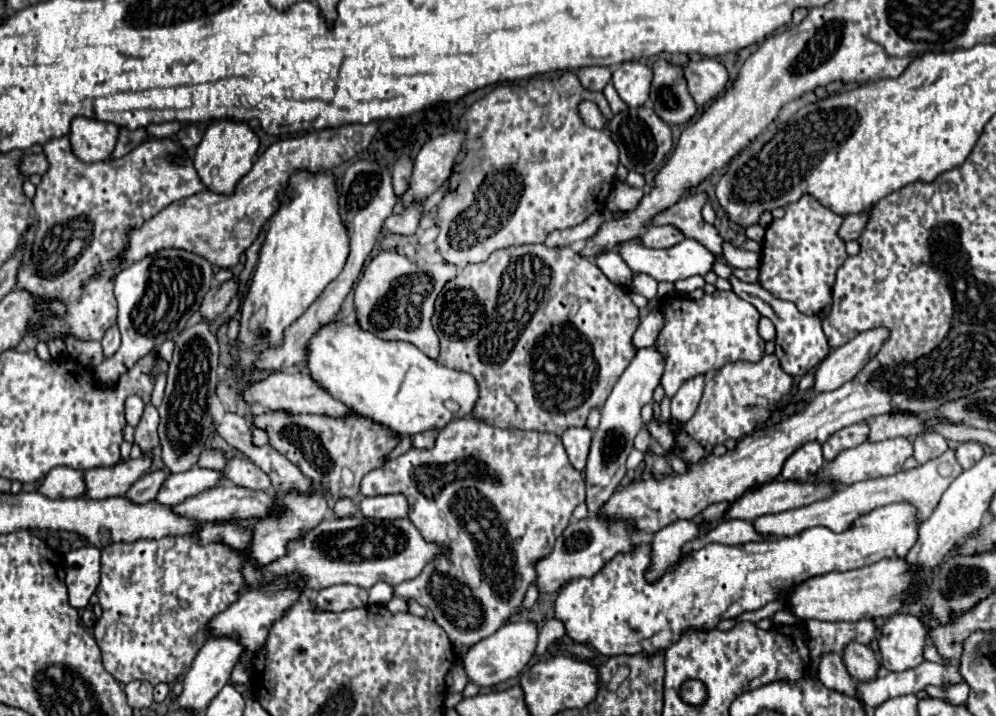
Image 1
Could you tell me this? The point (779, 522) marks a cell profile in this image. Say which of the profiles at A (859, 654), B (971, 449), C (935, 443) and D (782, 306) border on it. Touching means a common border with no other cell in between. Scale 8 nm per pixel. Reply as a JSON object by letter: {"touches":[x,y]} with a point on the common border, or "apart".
{"A":"apart","B":{"touches":[956,459]},"C":{"touches":[935,457]},"D":"apart"}

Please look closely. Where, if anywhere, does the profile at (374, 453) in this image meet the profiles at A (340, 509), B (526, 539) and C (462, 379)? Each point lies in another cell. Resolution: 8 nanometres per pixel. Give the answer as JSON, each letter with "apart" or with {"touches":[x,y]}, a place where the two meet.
{"A":{"touches":[345,496]},"B":{"touches":[367,473]},"C":{"touches":[378,423]}}

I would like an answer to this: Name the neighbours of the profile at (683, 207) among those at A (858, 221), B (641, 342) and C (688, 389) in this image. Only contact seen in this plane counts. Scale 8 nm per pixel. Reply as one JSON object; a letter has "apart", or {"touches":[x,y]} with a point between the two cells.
{"A":"apart","B":"apart","C":"apart"}

